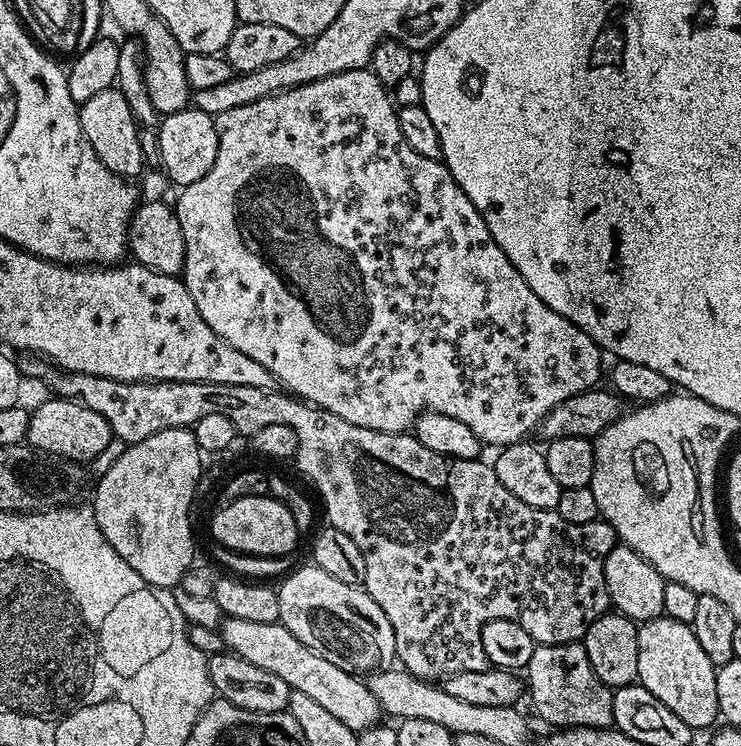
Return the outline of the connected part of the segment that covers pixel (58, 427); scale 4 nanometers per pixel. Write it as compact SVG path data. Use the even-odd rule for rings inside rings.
M48 398L45 404L40 404L31 409L28 418L27 443L38 452L48 452L52 456L61 456L67 460L77 462L90 462L106 446L110 446L113 434L110 430L110 422L102 418L102 414L94 414L86 406L82 406L76 400L63 398Z

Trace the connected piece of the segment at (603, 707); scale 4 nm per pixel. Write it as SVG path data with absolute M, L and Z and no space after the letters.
M583 643L537 646L526 669L526 692L537 714L557 729L613 727L613 689L594 674Z

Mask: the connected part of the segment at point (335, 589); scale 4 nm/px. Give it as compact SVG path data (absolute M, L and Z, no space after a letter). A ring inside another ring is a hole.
M307 567L290 573L278 584L279 623L284 624L286 630L290 630L294 638L298 638L298 642L310 646L314 654L322 654L326 662L334 662L338 670L353 674L371 674L393 667L396 660L394 630L390 626L390 618L382 614L382 606L378 606L378 602L374 602L374 598L370 598L370 594L365 592L363 587L338 582L338 578L330 578L330 574L326 574L326 570L321 568Z

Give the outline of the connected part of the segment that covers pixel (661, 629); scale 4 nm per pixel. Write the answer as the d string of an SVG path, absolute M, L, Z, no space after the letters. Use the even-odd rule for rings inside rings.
M659 616L643 621L638 627L638 682L662 706L669 708L686 726L694 730L708 728L717 723L718 686L716 685L717 665L706 658L698 638L694 638L691 624L672 620L669 616Z

